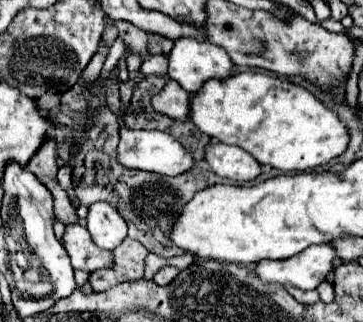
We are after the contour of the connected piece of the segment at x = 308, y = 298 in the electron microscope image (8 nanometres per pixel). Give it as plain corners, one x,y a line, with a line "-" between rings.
287,287
287,289
289,289
289,293
291,293
299,303
305,303
305,305
315,303
315,301
319,299
319,295
317,295
315,289
313,289
313,291
301,291
301,289
297,289
297,287

